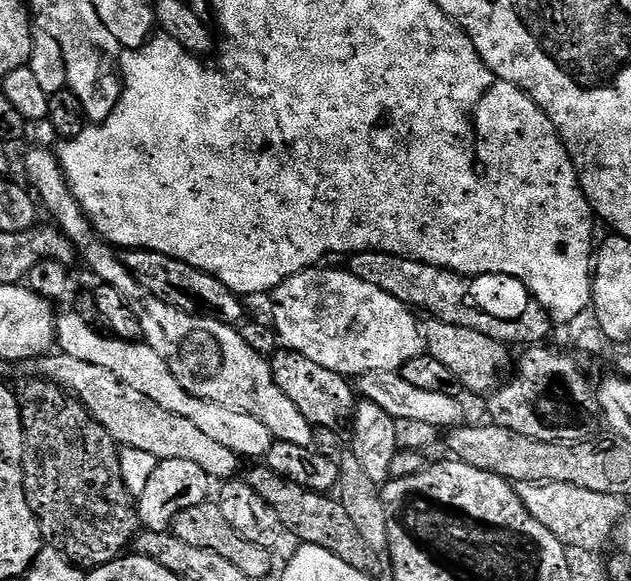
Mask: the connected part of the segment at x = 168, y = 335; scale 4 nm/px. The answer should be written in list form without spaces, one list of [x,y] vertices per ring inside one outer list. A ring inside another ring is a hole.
[[[47,149],[29,150],[27,158],[23,161],[23,169],[27,172],[28,179],[26,178],[26,180],[29,182],[30,188],[37,194],[42,208],[46,212],[48,209],[55,216],[53,218],[54,224],[72,238],[76,246],[82,247],[82,245],[88,244],[84,251],[82,249],[81,255],[87,259],[88,267],[99,276],[98,280],[102,284],[117,287],[117,291],[121,291],[121,295],[125,295],[125,299],[134,305],[137,315],[141,319],[143,341],[149,347],[153,347],[153,351],[157,351],[157,355],[161,355],[161,359],[167,361],[167,366],[171,368],[173,375],[177,375],[181,387],[185,387],[185,391],[189,391],[189,395],[224,405],[230,409],[237,408],[242,413],[248,413],[261,419],[261,423],[265,423],[265,427],[269,427],[272,438],[276,441],[297,443],[301,447],[314,446],[315,431],[309,423],[309,419],[305,419],[305,415],[301,415],[297,403],[293,403],[293,399],[289,399],[289,395],[285,395],[285,391],[281,391],[281,387],[275,385],[270,360],[264,354],[253,351],[253,347],[244,339],[242,332],[236,326],[227,325],[215,317],[201,317],[194,313],[186,313],[161,299],[157,299],[157,295],[153,295],[130,273],[123,260],[117,256],[116,250],[108,242],[102,239],[91,241],[92,224],[71,193],[66,175],[63,174],[63,169],[59,165],[59,158],[52,150],[51,153]]]

